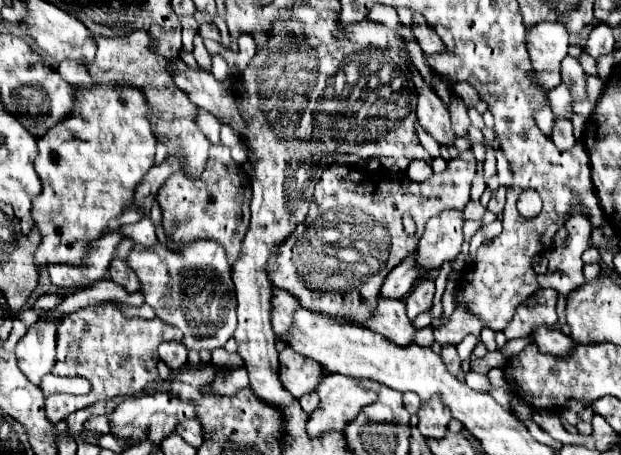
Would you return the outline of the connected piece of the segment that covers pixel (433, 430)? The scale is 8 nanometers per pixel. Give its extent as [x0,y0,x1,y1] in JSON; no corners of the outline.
[417,397,451,439]

